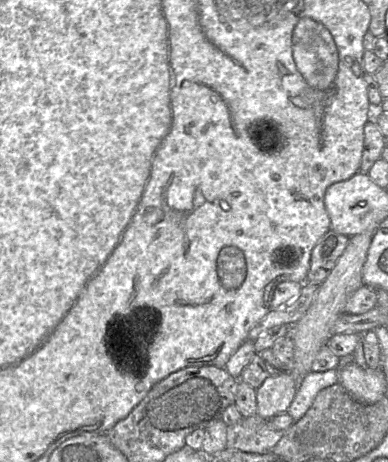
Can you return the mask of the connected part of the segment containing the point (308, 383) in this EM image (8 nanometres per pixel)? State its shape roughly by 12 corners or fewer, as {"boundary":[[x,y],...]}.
{"boundary":[[337,369],[311,371],[299,382],[287,413],[294,422],[311,407],[317,394],[338,382]]}

